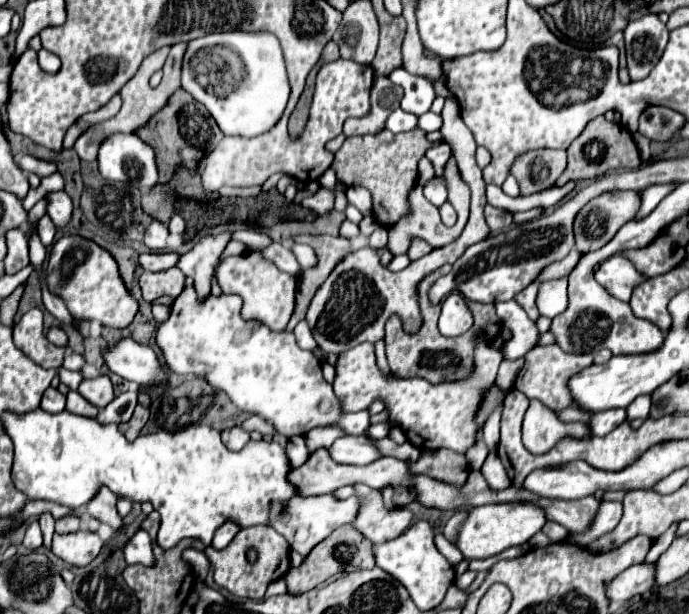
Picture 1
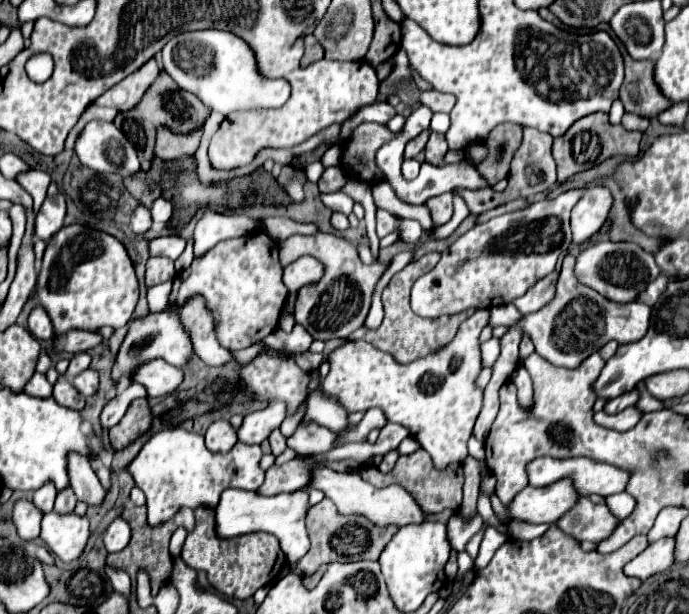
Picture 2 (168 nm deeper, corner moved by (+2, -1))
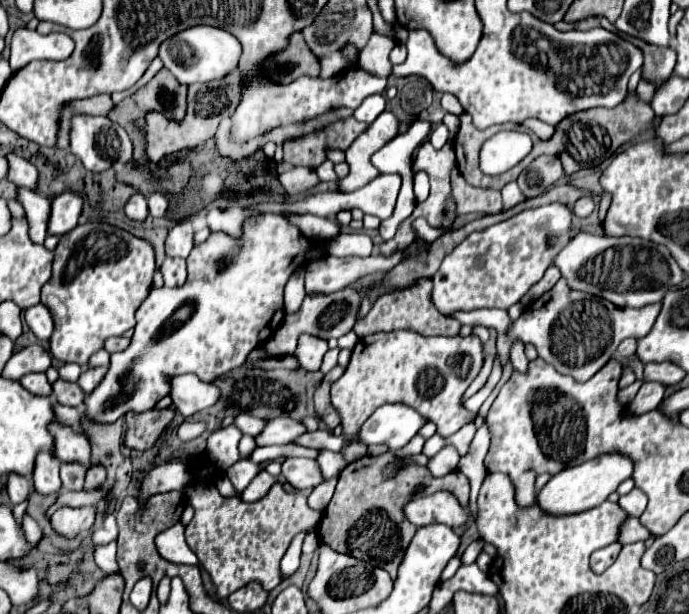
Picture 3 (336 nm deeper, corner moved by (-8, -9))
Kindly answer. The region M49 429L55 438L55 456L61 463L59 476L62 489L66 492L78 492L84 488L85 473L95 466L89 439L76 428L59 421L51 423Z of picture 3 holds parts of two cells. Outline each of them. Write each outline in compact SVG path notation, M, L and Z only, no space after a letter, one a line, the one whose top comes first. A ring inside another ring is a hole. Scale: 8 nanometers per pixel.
M59 421L51 423L49 429L55 438L55 456L61 464L81 463L86 472L95 466L88 437Z
M81 463L61 464L59 476L62 482L62 489L66 492L78 492L84 488L85 467Z

